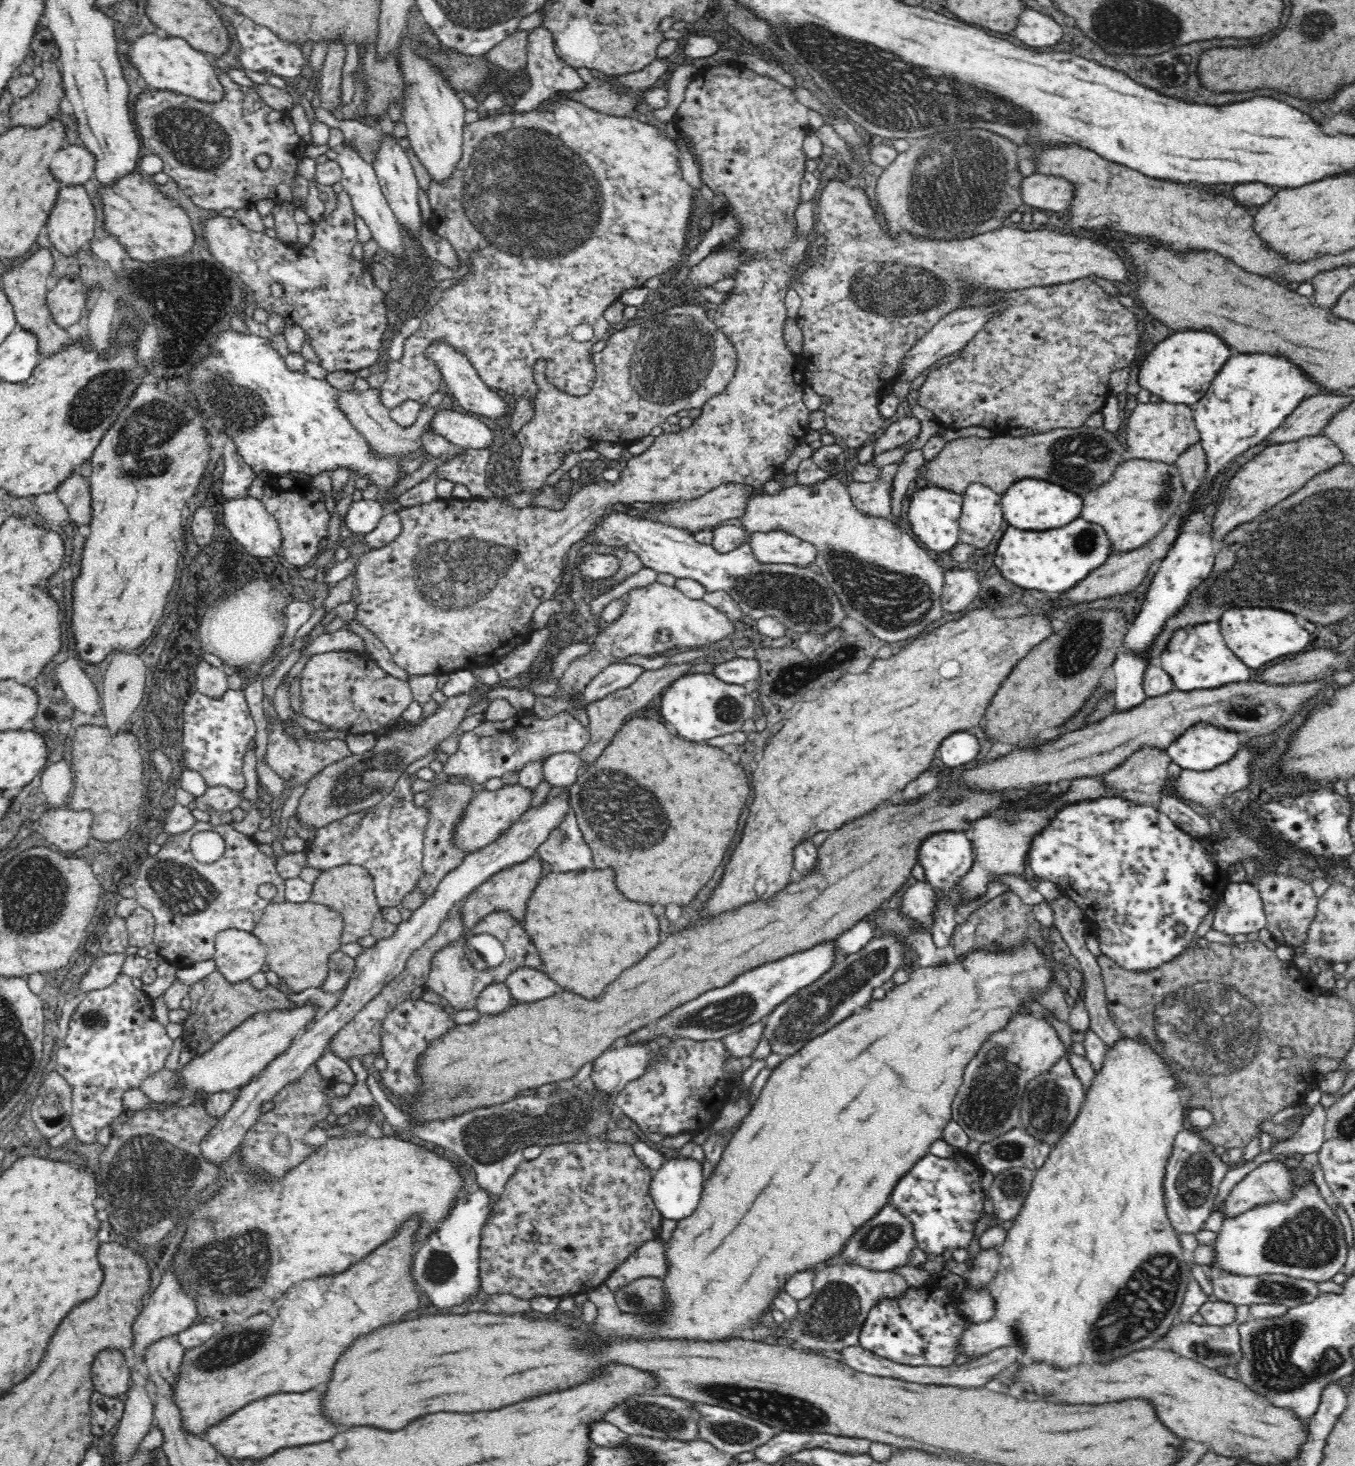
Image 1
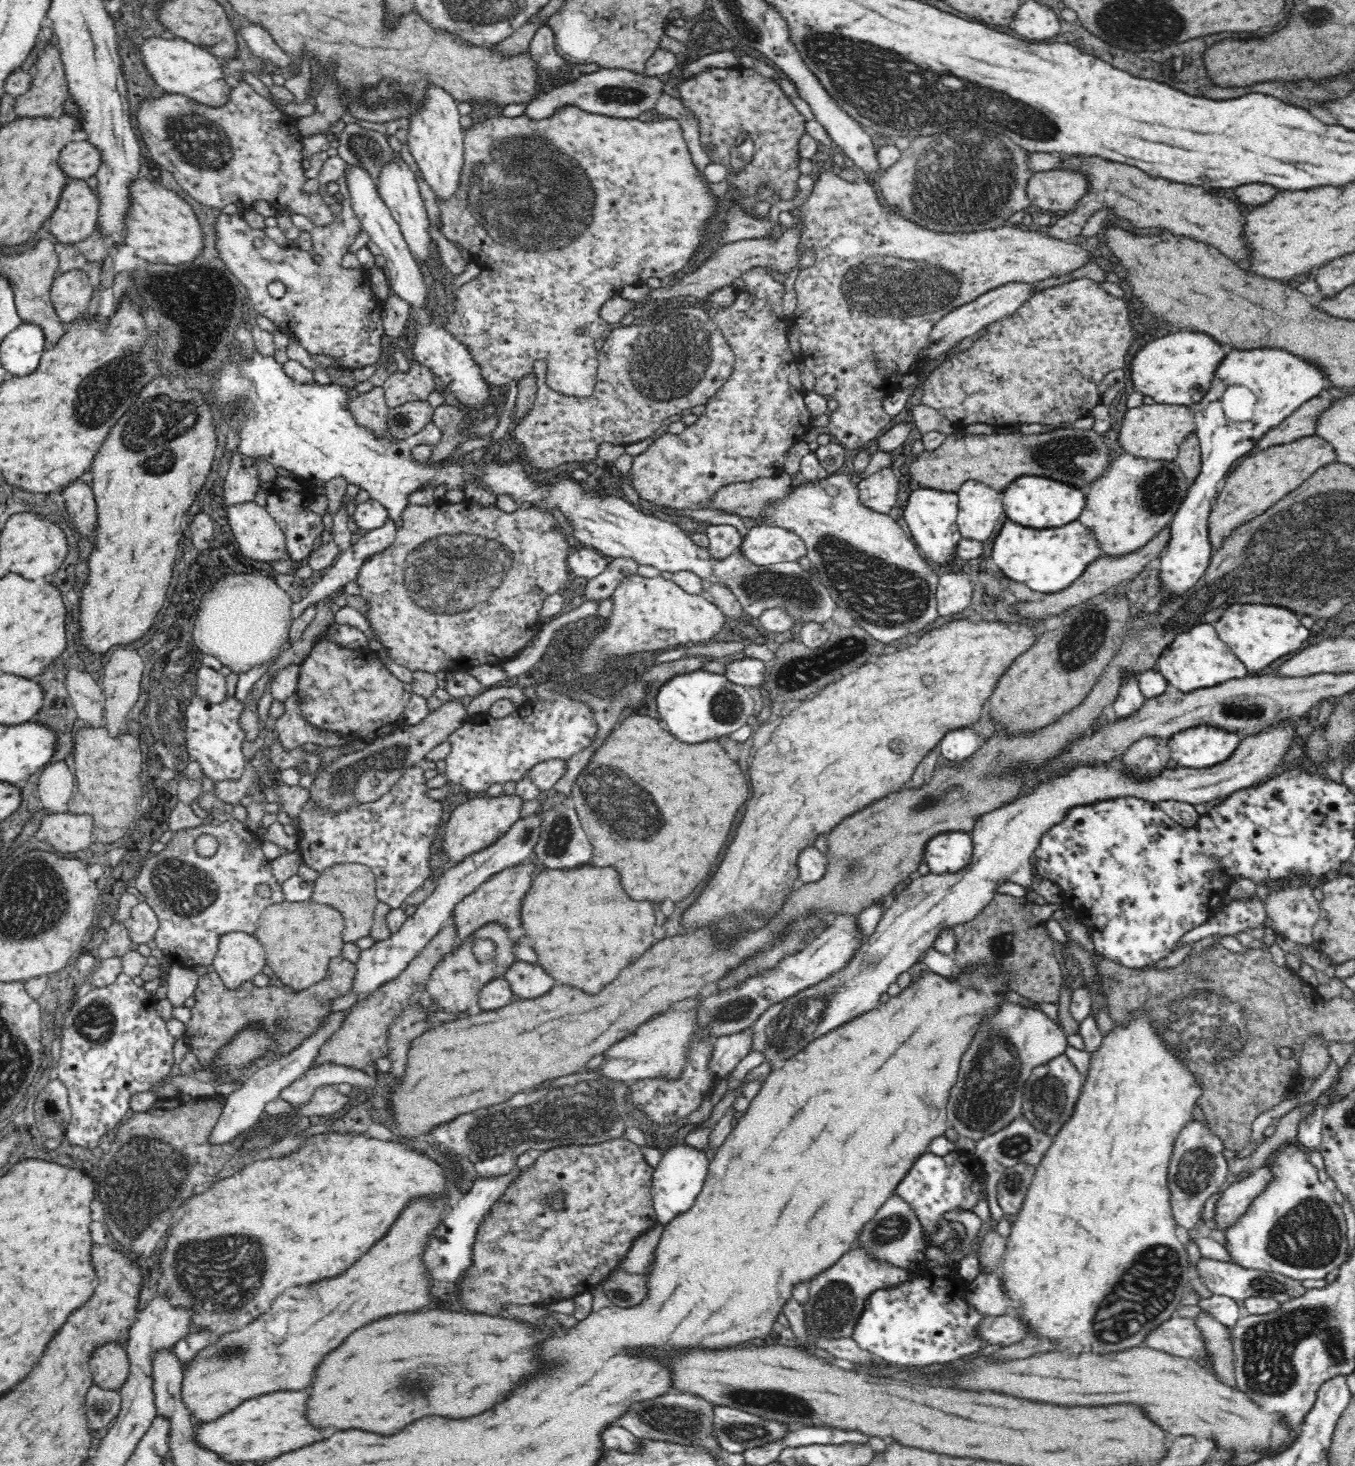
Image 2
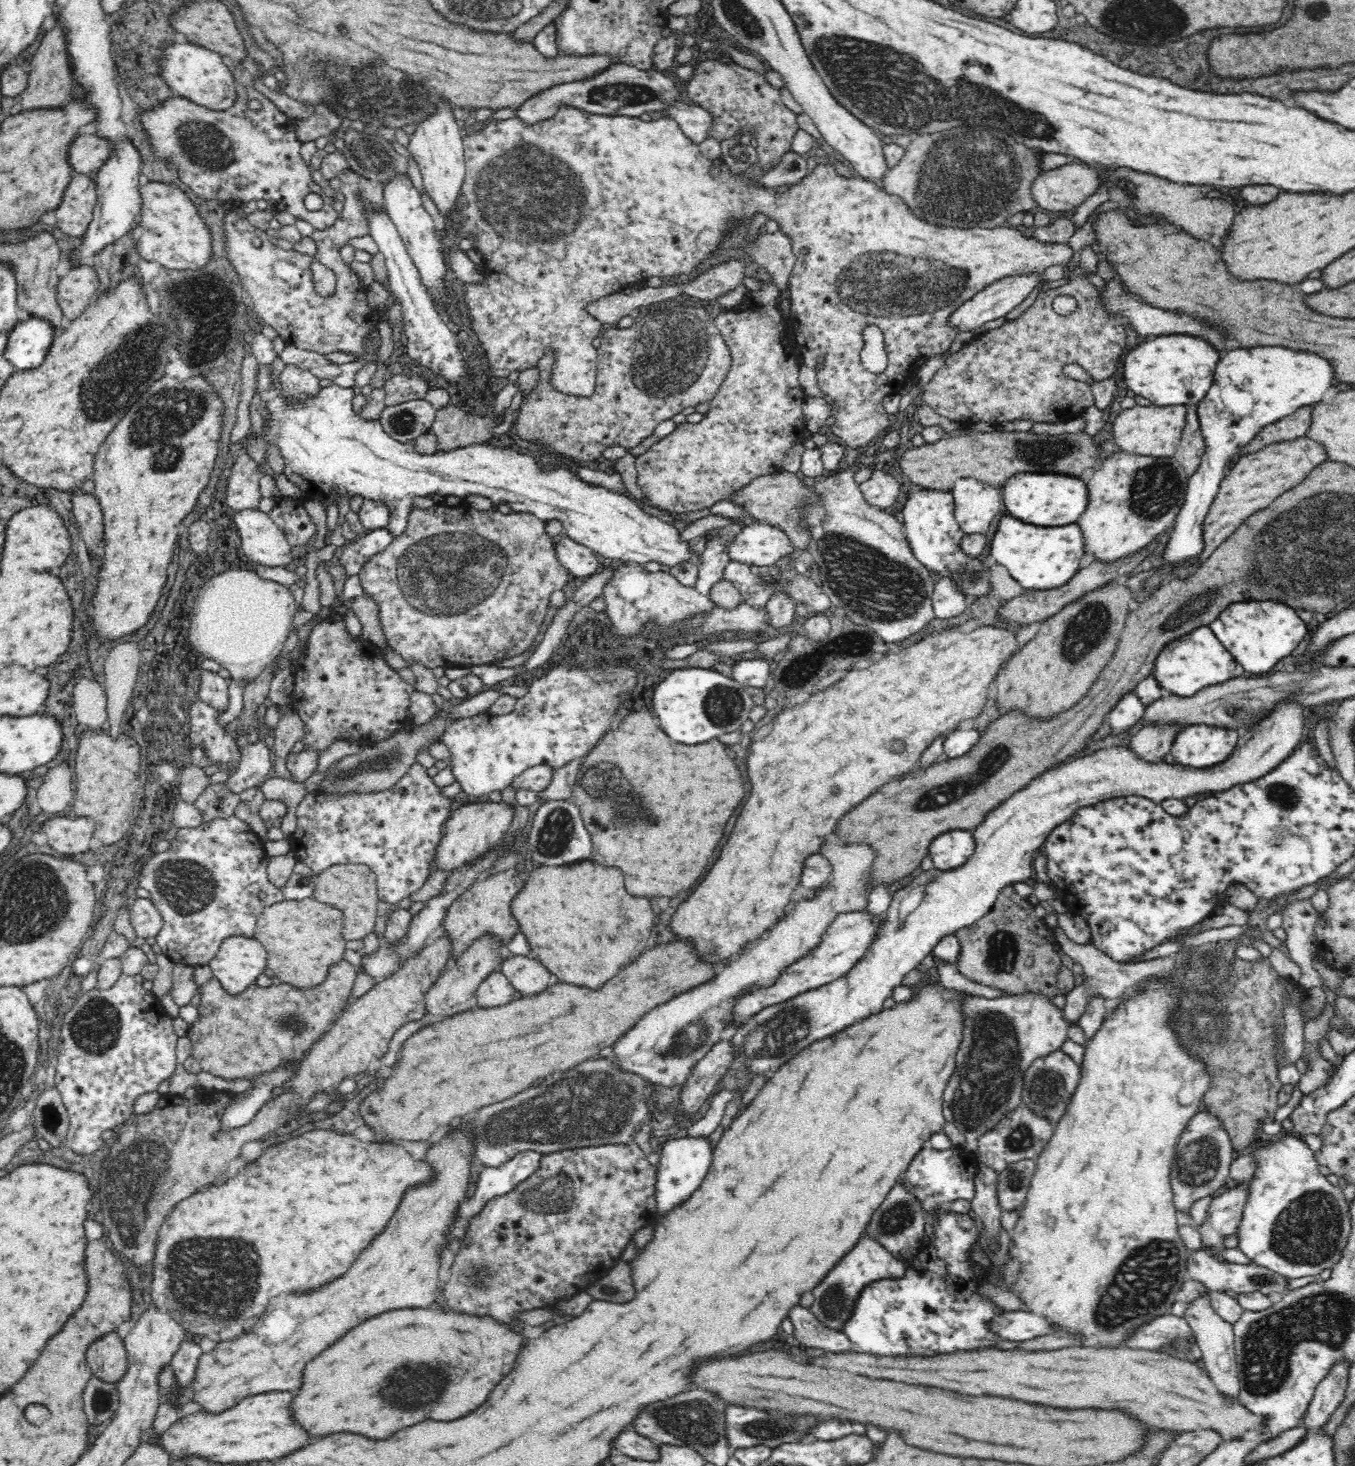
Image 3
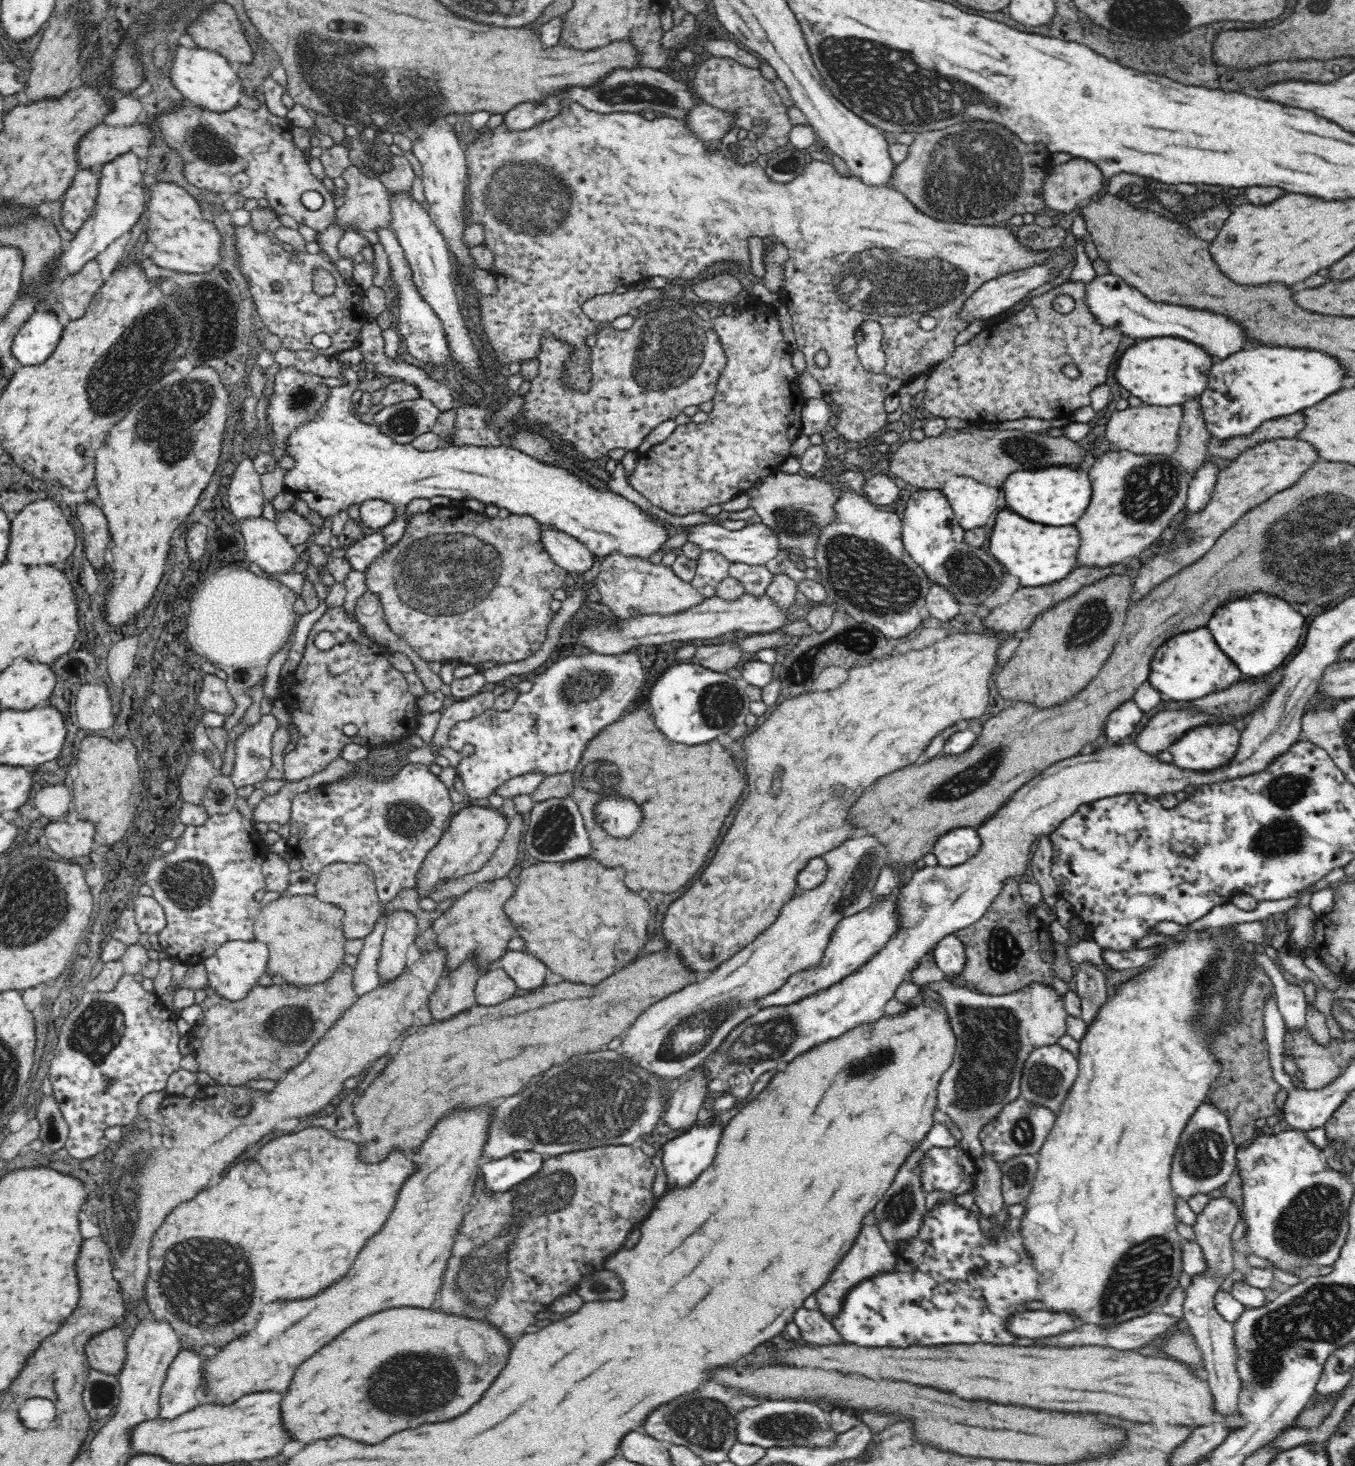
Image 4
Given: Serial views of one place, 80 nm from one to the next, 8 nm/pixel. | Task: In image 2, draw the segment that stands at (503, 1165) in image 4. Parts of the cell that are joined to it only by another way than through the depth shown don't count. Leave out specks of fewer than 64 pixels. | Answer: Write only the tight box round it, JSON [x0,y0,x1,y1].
[425,1150,540,1284]

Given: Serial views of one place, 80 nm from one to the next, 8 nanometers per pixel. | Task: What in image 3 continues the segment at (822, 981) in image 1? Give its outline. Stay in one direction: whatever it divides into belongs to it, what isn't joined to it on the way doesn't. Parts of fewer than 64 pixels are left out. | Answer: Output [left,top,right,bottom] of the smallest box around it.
[718,697,1305,1132]

